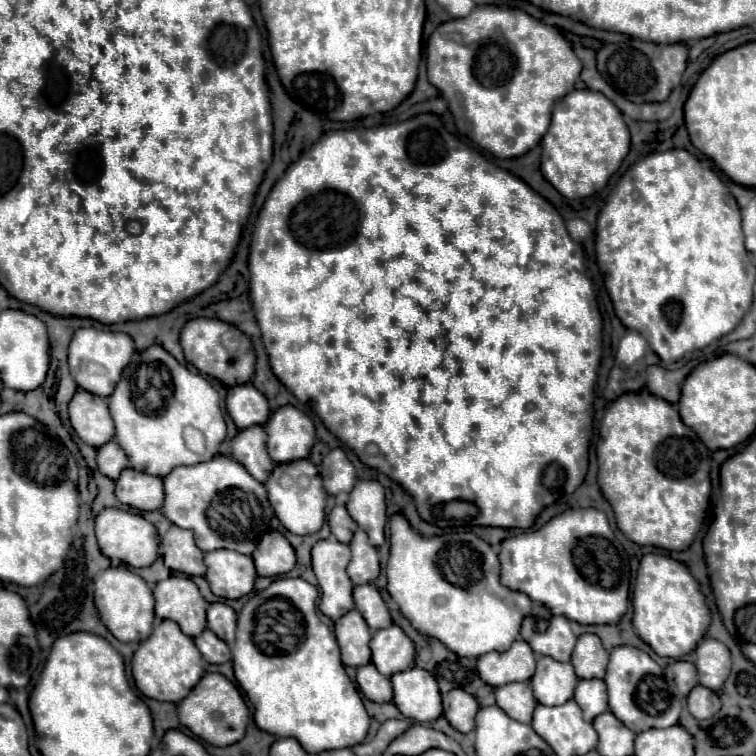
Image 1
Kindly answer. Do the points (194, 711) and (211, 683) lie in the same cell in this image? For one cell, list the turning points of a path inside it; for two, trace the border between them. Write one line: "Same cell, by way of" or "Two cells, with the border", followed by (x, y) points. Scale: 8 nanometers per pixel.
Same cell, by way of (192, 709), (201, 692)

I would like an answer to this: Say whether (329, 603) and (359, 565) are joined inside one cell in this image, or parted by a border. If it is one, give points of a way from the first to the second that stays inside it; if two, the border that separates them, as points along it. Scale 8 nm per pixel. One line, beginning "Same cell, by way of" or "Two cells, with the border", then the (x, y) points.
Two cells, with the border (349, 544), (351, 548), (351, 560), (349, 561), (347, 567), (347, 573), (348, 576), (352, 579), (352, 582), (355, 584), (355, 586)

